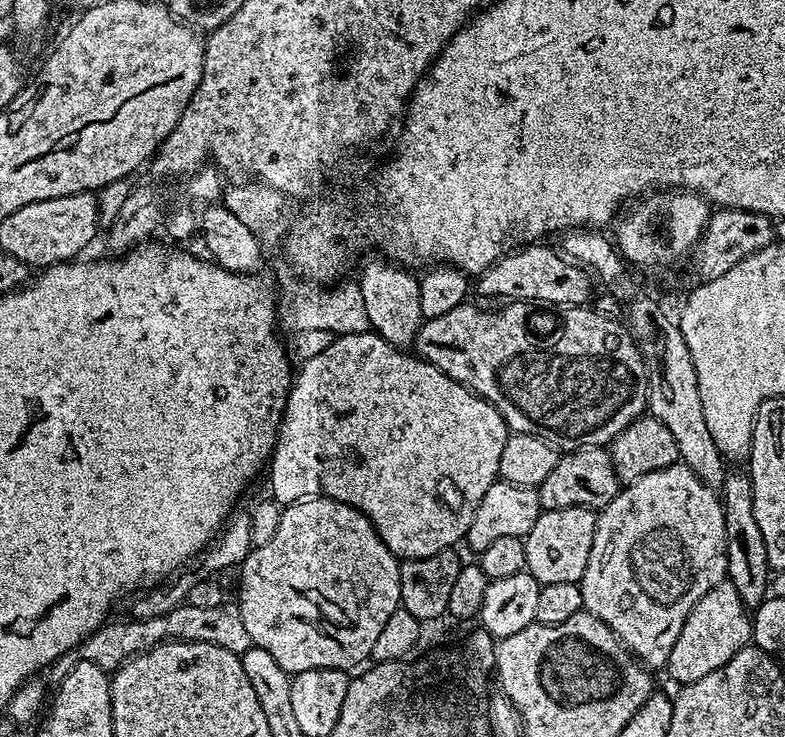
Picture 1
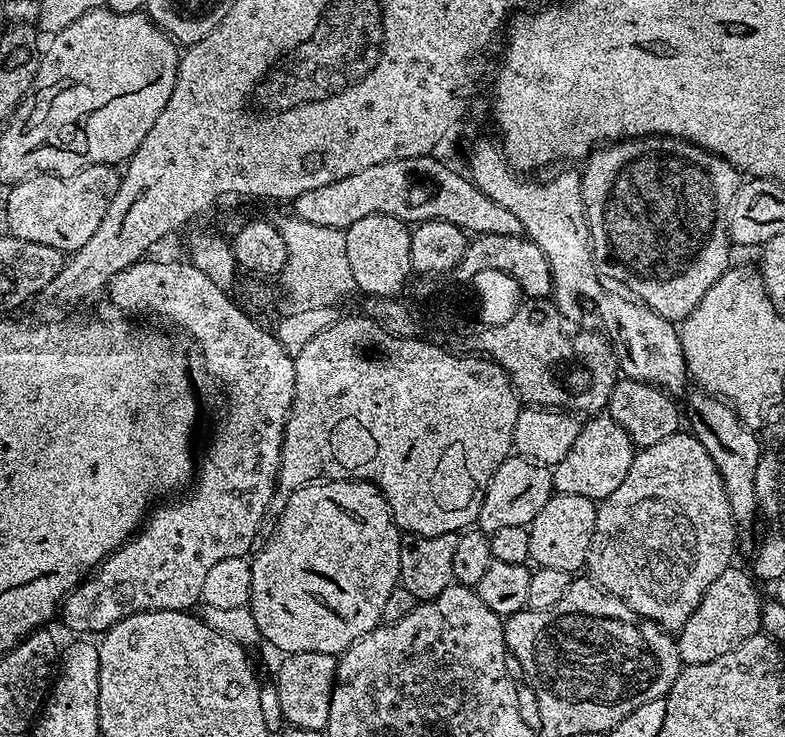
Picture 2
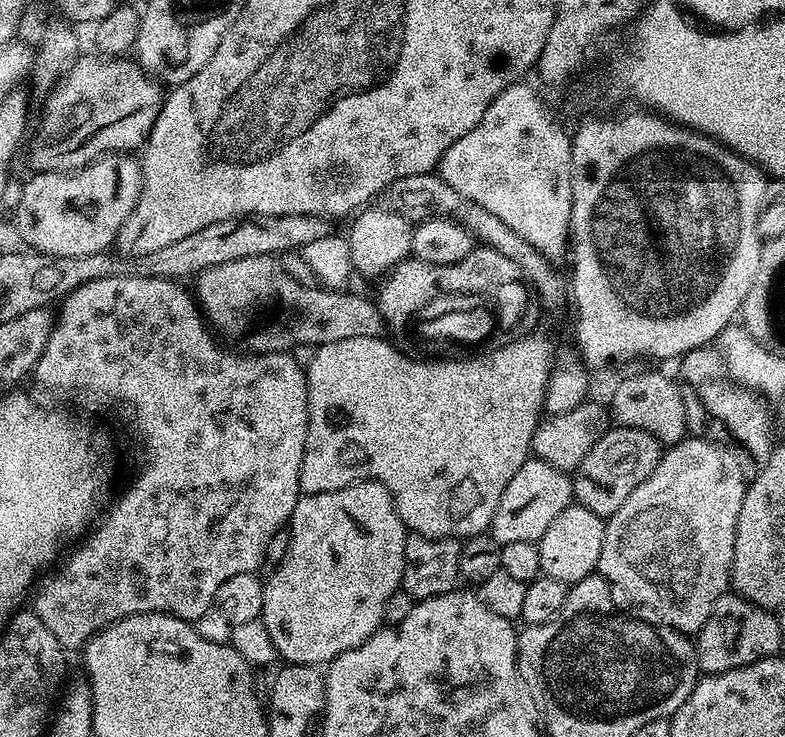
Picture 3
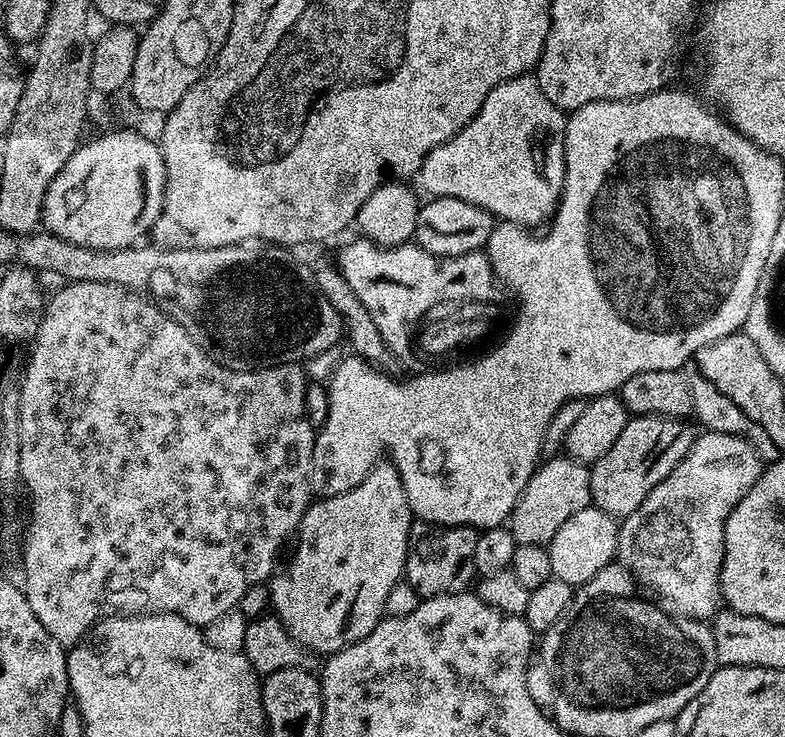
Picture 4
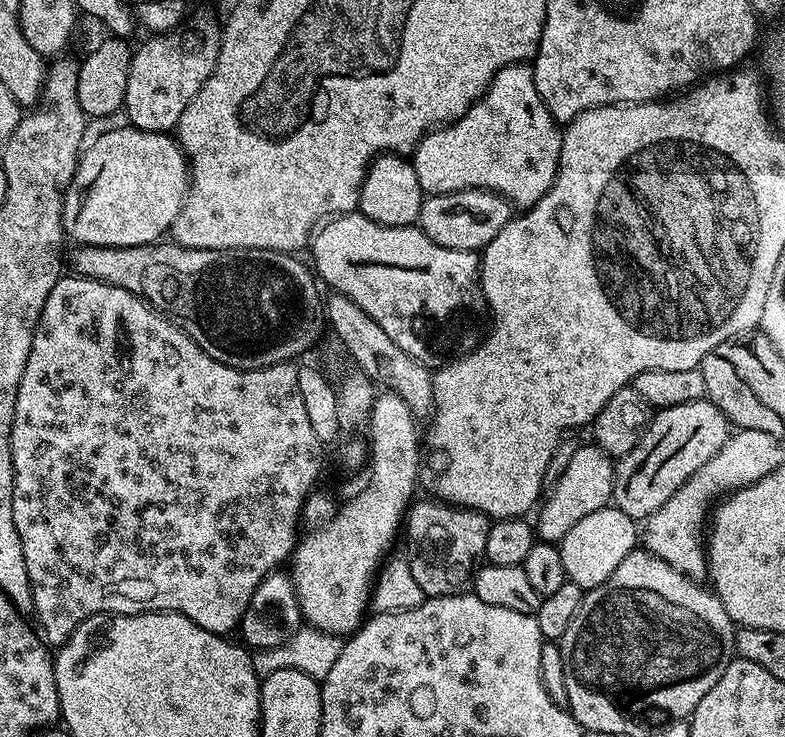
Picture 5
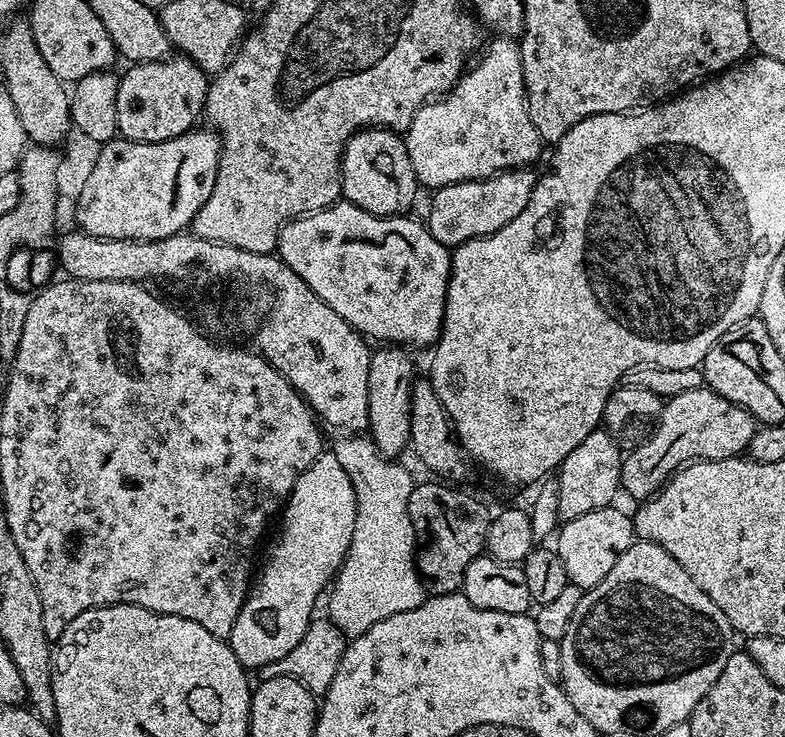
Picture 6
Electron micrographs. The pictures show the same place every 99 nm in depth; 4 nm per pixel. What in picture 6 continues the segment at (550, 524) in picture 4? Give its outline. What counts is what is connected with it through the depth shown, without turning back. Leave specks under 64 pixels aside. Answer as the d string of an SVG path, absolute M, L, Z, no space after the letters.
M607 430L586 434L582 446L570 450L558 469L558 514L561 521L582 518L594 510L602 510L613 503L616 492L621 491L620 465L622 451L616 445L617 437Z

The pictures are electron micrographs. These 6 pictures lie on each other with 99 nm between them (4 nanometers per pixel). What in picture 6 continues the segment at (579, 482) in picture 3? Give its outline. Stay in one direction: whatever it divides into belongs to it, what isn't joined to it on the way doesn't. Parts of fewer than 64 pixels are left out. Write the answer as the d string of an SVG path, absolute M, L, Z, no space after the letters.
M705 386L686 390L686 394L671 397L664 405L664 413L651 436L641 439L632 453L623 457L620 465L621 489L643 502L655 496L670 477L694 460L728 460L741 455L754 438L758 421L742 406L725 396L719 396Z

